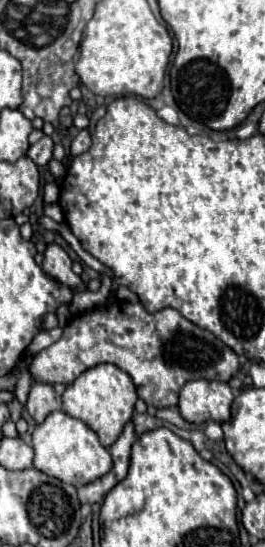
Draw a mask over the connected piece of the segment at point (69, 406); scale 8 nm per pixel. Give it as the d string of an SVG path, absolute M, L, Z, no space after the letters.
M99 364L85 370L75 382L67 384L63 392L63 412L77 420L83 420L99 436L101 446L109 448L119 438L123 426L131 420L135 400L137 392L129 374L125 374L113 364Z

